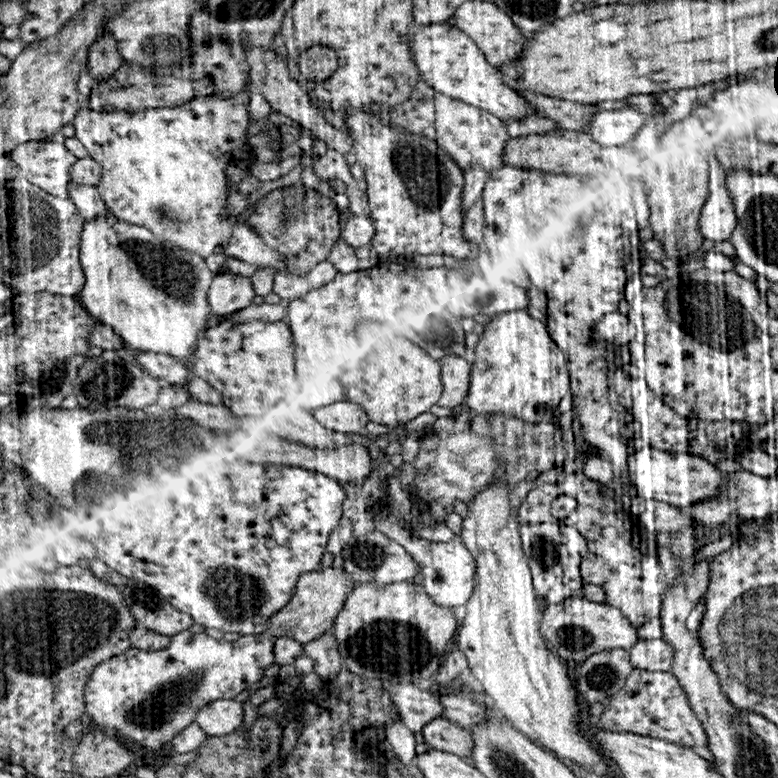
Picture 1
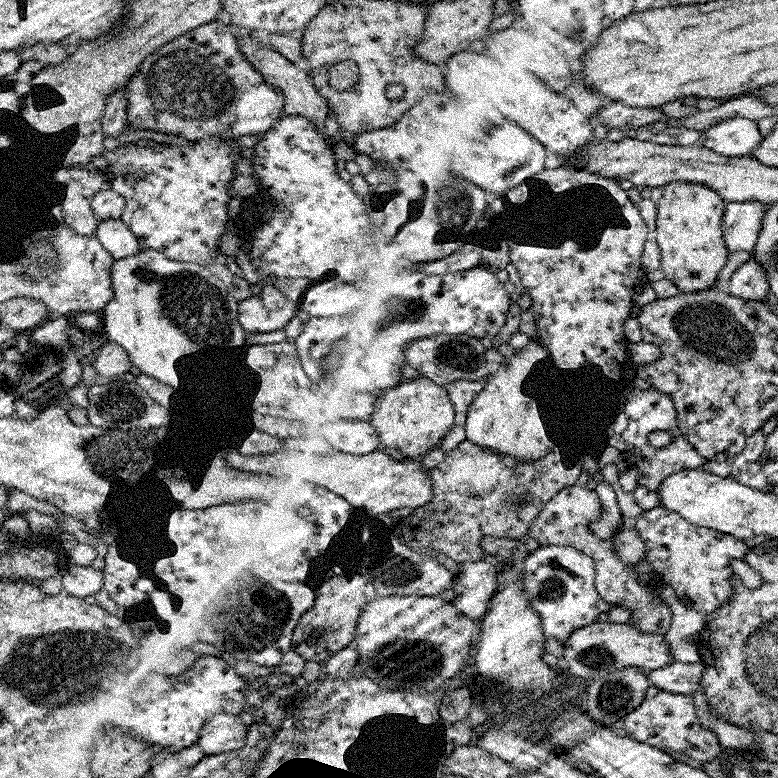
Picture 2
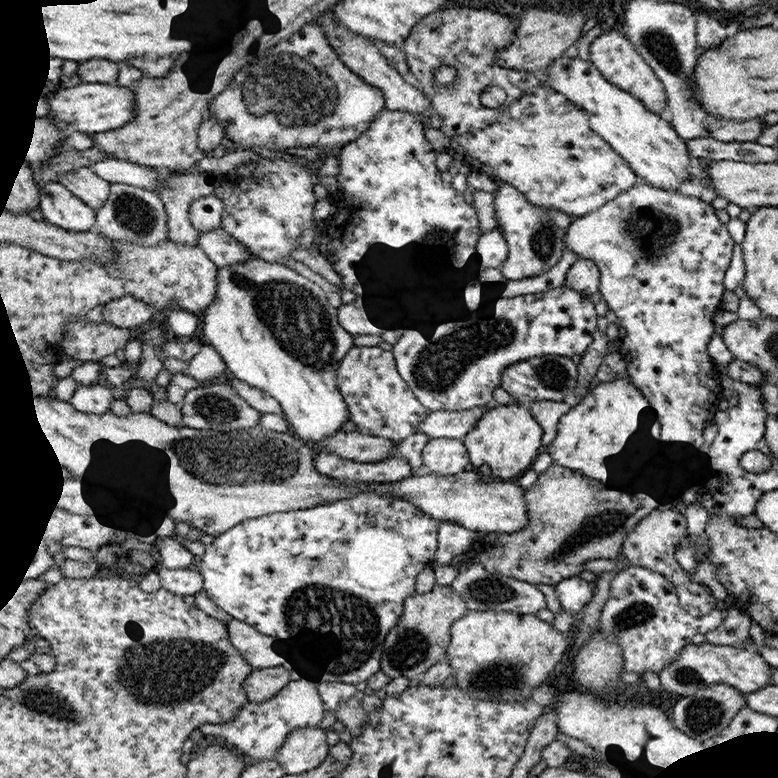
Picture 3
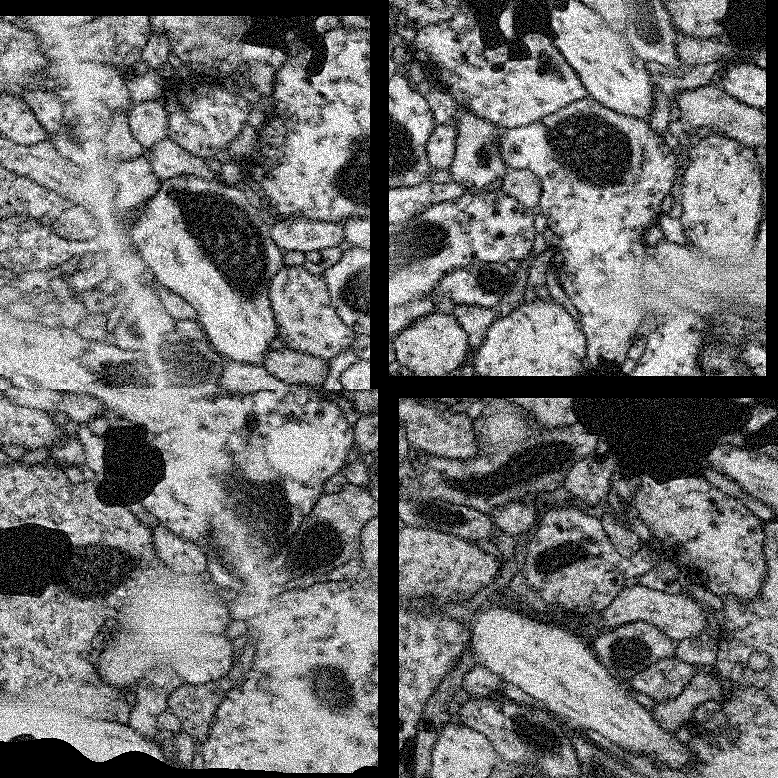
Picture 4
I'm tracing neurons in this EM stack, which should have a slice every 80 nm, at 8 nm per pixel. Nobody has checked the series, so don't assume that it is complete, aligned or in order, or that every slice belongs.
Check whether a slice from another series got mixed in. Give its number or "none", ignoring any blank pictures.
none

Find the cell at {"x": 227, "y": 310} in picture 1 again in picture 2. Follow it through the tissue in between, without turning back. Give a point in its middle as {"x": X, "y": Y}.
{"x": 269, "y": 311}

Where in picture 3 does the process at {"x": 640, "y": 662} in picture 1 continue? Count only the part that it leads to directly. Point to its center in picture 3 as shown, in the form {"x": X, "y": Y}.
{"x": 776, "y": 701}

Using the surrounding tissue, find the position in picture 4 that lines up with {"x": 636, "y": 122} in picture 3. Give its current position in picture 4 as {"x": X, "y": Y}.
{"x": 593, "y": 37}

